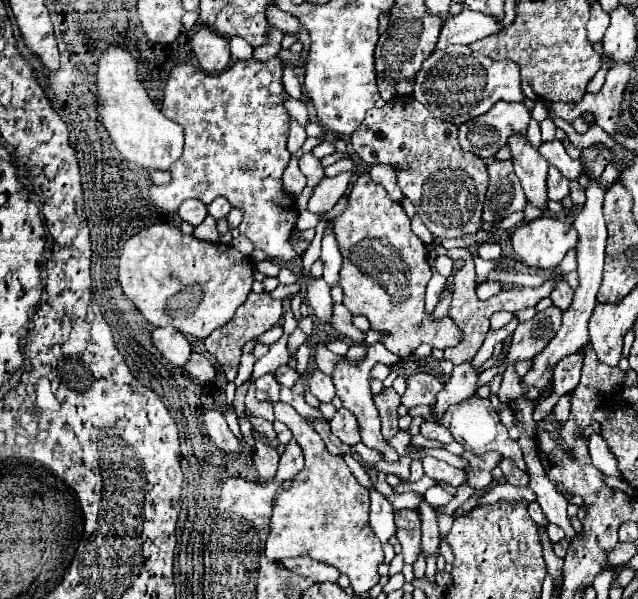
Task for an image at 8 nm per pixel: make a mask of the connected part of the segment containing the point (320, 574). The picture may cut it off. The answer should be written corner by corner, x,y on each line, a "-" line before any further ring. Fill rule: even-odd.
298,556
298,558
290,558
290,560
284,558
284,560
280,560
280,564
300,576
312,578
314,582
336,582
336,578
340,576
340,572
334,566
318,562
310,556

